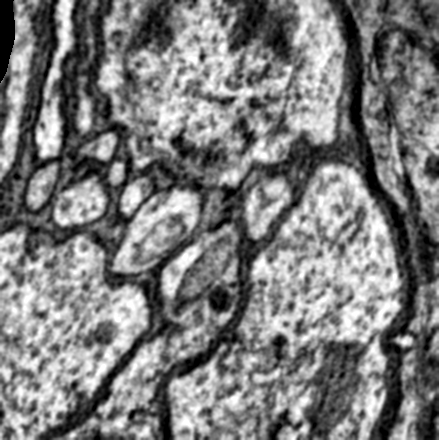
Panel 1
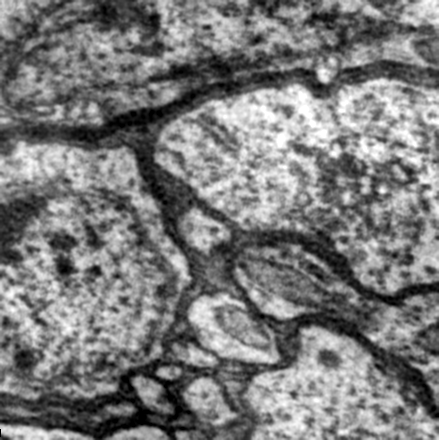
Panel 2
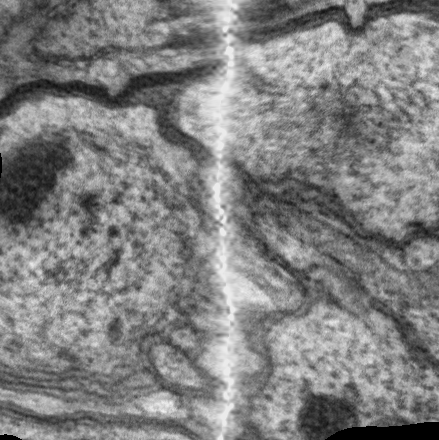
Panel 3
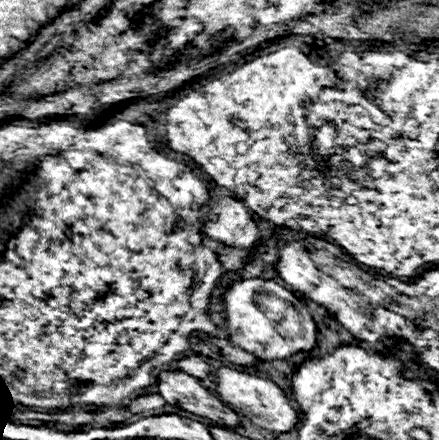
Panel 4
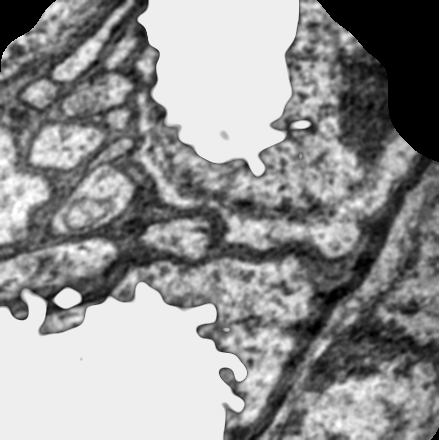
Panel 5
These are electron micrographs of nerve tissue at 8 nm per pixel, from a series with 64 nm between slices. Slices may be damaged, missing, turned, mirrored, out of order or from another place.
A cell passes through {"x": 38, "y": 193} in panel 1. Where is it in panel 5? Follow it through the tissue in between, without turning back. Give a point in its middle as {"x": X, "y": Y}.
{"x": 39, "y": 95}

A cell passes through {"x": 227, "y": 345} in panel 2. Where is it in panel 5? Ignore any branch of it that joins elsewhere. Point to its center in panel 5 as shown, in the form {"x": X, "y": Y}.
{"x": 105, "y": 183}

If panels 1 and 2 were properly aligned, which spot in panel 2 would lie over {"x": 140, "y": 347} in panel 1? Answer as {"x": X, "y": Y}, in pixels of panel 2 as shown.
{"x": 341, "y": 318}

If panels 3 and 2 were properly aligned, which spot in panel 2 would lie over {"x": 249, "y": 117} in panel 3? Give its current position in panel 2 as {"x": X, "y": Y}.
{"x": 235, "y": 178}

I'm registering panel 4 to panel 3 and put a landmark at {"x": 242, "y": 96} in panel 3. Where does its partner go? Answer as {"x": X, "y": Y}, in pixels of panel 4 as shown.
{"x": 222, "y": 130}

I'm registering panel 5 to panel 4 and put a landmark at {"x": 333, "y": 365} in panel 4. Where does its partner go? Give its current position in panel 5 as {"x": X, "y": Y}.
{"x": 33, "y": 221}

